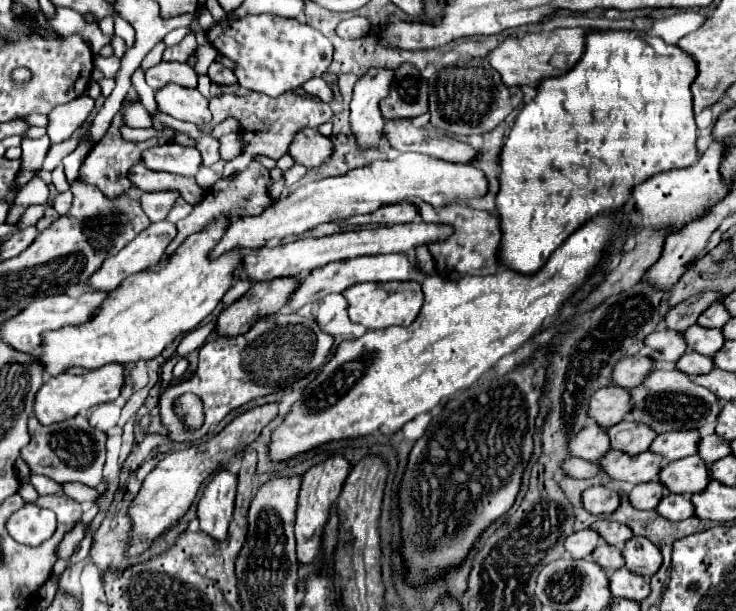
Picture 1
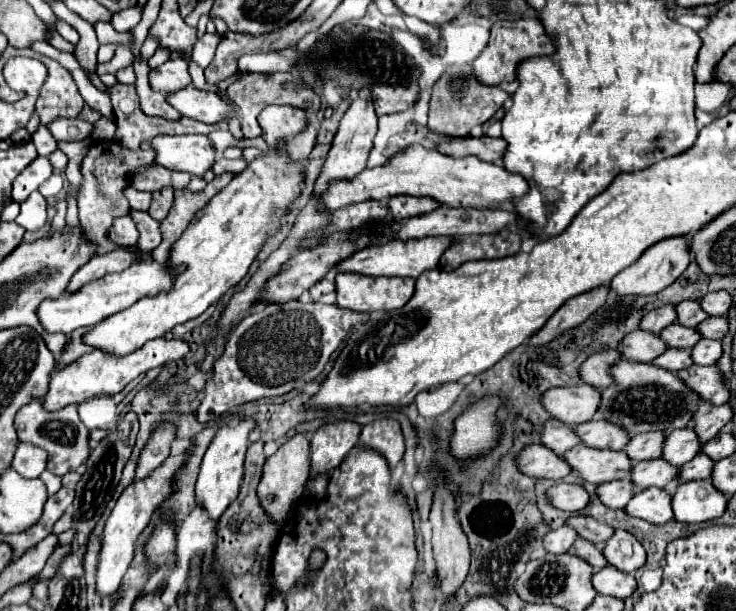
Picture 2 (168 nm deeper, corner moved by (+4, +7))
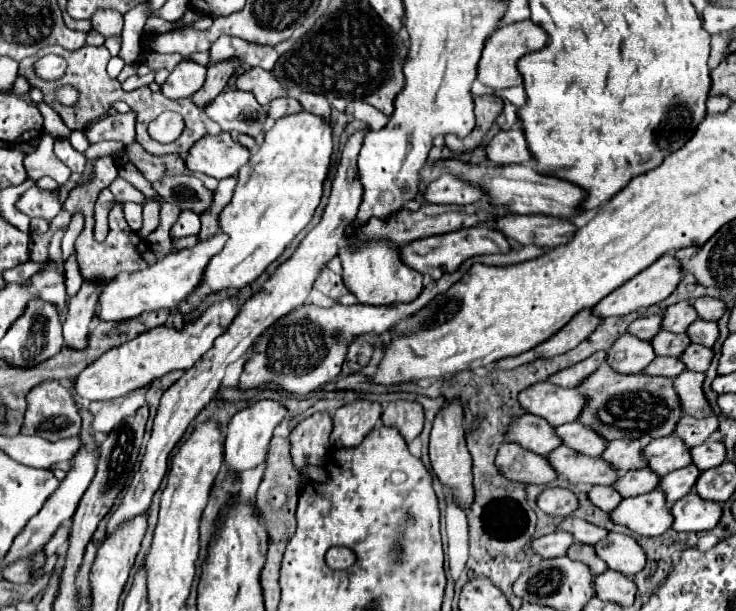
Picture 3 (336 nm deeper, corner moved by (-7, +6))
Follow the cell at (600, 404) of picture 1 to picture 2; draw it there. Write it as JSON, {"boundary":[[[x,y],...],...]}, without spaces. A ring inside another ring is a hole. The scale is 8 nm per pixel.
{"boundary":[[[550,387],[540,395],[542,407],[566,425],[588,421],[600,405],[600,391],[594,387]]]}

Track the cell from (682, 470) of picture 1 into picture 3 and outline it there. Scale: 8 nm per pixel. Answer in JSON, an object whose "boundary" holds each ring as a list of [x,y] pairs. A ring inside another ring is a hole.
{"boundary":[[[639,468],[639,470],[631,470],[625,472],[619,480],[617,480],[617,490],[621,496],[639,496],[639,494],[647,494],[655,488],[659,488],[659,476],[655,476],[655,472],[651,472],[651,468]]]}

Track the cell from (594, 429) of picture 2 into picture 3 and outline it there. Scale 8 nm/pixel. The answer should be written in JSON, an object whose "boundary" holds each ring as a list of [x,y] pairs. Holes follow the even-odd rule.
{"boundary":[[[569,422],[569,424],[561,424],[555,428],[555,432],[561,436],[563,444],[587,454],[587,456],[599,456],[599,452],[603,452],[603,448],[607,448],[605,440],[599,440],[599,436],[595,436],[595,432],[591,432],[591,428],[583,428],[583,424],[577,422]]]}

